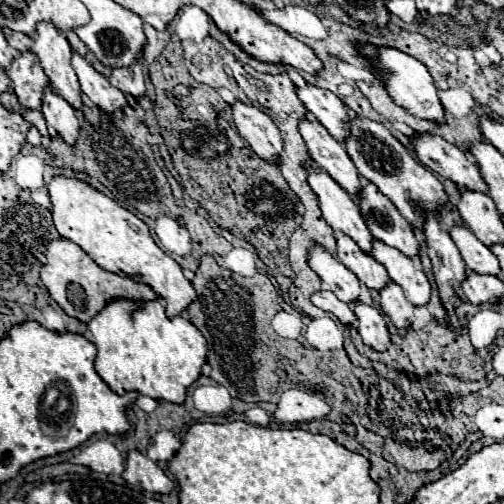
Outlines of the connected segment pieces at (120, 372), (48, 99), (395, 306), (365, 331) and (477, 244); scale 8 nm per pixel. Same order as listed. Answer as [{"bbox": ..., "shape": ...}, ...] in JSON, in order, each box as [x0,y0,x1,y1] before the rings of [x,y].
[{"bbox":[88,298,208,404],"shape":[[[156,298],[154,302],[144,302],[144,304],[132,302],[132,300],[114,300],[106,304],[106,308],[88,322],[88,332],[92,334],[92,342],[98,348],[96,372],[112,388],[112,392],[120,396],[126,392],[138,392],[154,400],[182,404],[186,398],[188,386],[192,386],[198,380],[208,356],[206,340],[190,320],[182,316],[176,316],[172,320],[166,318],[164,304],[166,302],[162,298]]]},{"bbox":[42,88,80,146],"shape":[[[48,88],[44,92],[44,100],[42,100],[42,114],[48,122],[48,126],[68,144],[74,146],[78,136],[80,136],[80,122],[72,110],[72,106],[60,98],[58,94],[52,92],[52,88]]]},{"bbox":[380,282,414,330],"shape":[[[390,282],[384,290],[380,290],[380,306],[382,306],[382,312],[390,318],[390,322],[398,330],[410,328],[414,318],[414,306],[408,302],[408,298],[404,296],[398,284]]]},{"bbox":[352,302,390,352],"shape":[[[356,302],[352,310],[358,318],[358,334],[362,336],[362,342],[376,352],[384,352],[390,346],[390,336],[380,312],[374,306],[366,306],[362,302]]]},{"bbox":[450,226,500,276],"shape":[[[454,226],[450,228],[450,236],[458,246],[468,270],[492,276],[500,274],[500,264],[496,262],[496,256],[474,236],[474,232],[470,232],[466,226]]]}]

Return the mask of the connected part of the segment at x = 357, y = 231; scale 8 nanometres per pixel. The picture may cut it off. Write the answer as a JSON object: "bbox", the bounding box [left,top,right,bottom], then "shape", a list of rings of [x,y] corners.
{"bbox":[308,162,372,254],"shape":[[[314,162],[308,176],[310,188],[316,192],[320,210],[324,220],[334,228],[334,232],[342,232],[350,236],[360,250],[370,254],[372,250],[372,234],[360,214],[358,204],[350,198],[346,190],[342,190],[324,170],[320,170]]]}

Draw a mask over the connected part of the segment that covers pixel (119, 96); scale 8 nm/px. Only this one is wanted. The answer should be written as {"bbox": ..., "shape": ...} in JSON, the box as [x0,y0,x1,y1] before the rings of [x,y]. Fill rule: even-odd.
{"bbox":[70,54,128,114],"shape":[[[74,54],[72,60],[70,60],[76,76],[78,76],[78,82],[80,82],[80,90],[100,108],[104,110],[106,114],[120,114],[128,102],[126,102],[126,96],[114,88],[102,74],[98,74],[80,54]]]}

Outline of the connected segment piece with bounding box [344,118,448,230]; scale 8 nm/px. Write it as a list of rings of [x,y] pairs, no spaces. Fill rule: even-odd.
[[[354,118],[352,120],[352,130],[348,140],[344,142],[346,152],[358,172],[372,182],[396,208],[398,212],[410,222],[412,230],[422,230],[424,228],[424,218],[422,218],[422,208],[428,212],[438,212],[440,206],[448,202],[448,196],[444,192],[444,186],[438,178],[434,178],[432,170],[426,168],[422,162],[412,158],[410,150],[402,146],[382,122],[374,122],[368,118]]]

